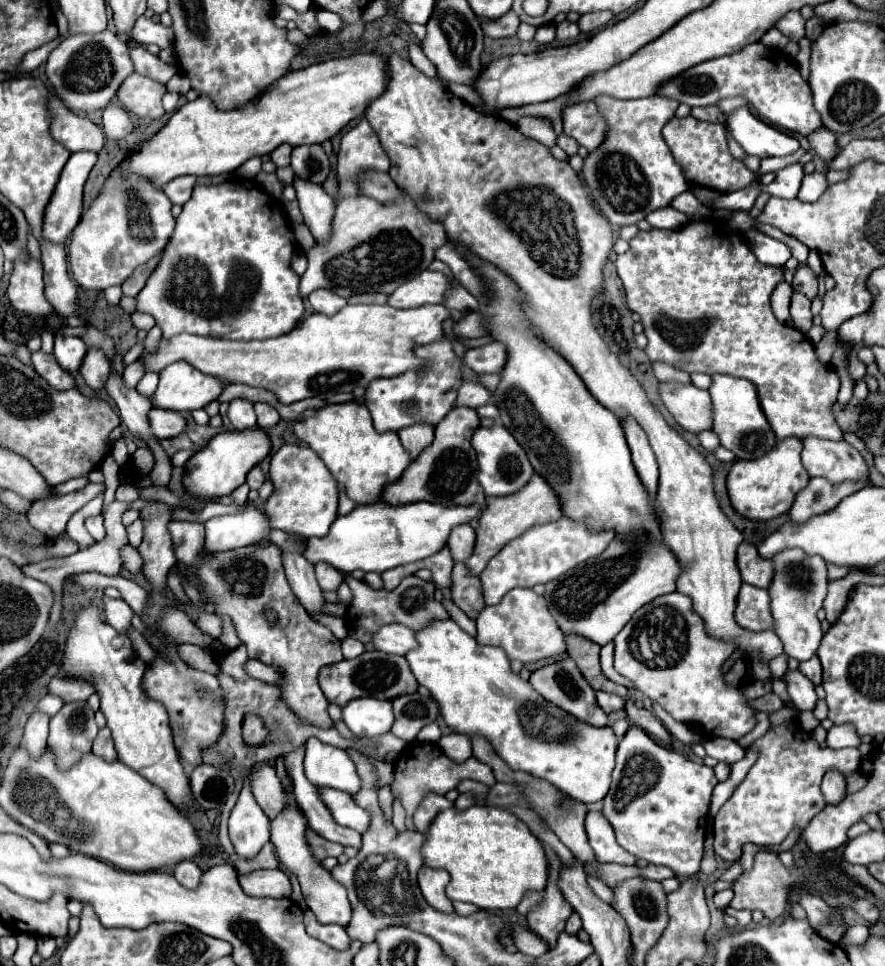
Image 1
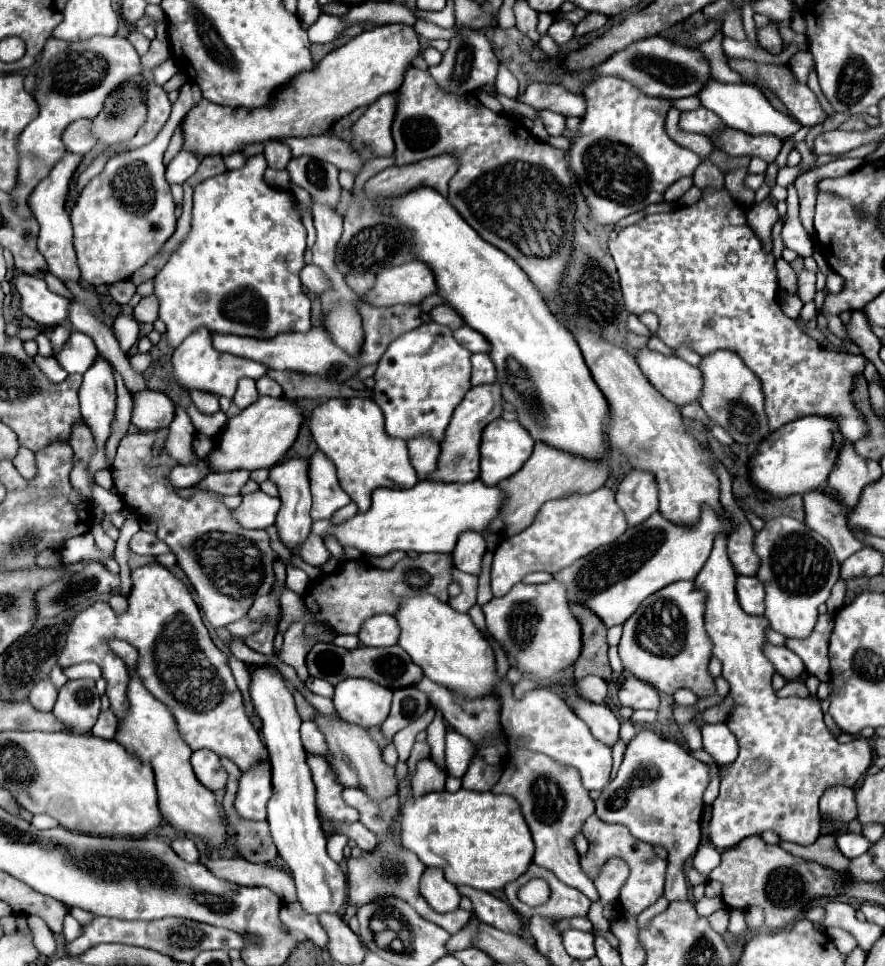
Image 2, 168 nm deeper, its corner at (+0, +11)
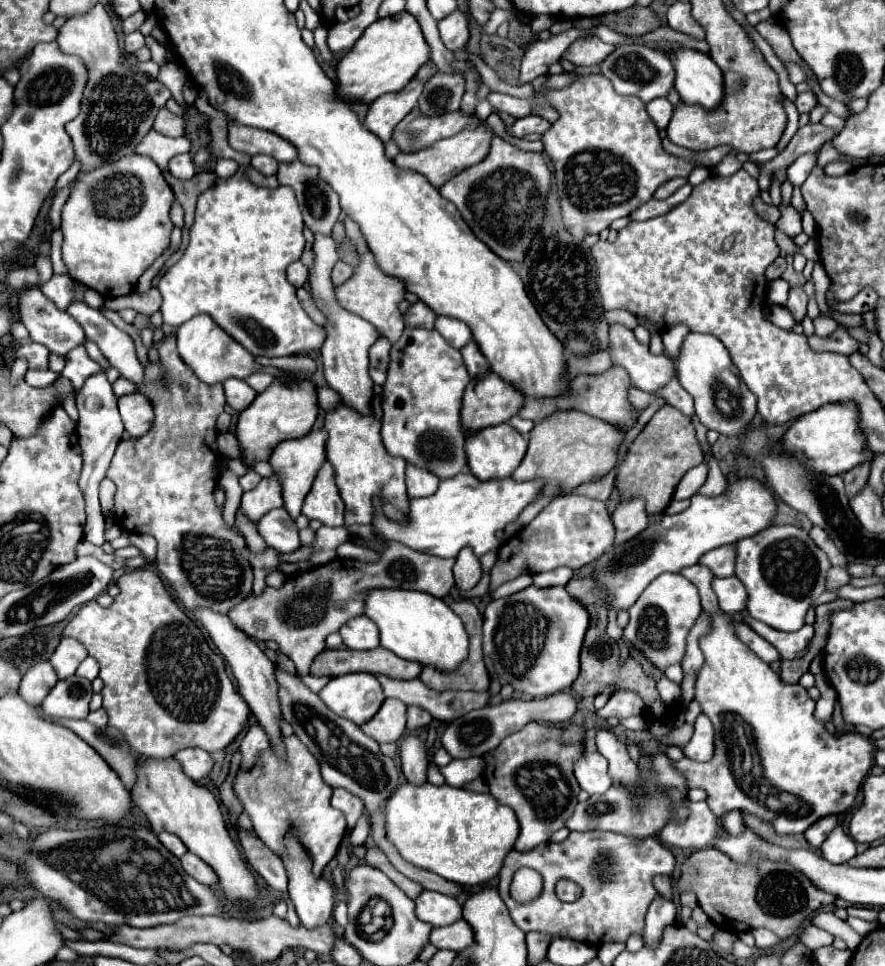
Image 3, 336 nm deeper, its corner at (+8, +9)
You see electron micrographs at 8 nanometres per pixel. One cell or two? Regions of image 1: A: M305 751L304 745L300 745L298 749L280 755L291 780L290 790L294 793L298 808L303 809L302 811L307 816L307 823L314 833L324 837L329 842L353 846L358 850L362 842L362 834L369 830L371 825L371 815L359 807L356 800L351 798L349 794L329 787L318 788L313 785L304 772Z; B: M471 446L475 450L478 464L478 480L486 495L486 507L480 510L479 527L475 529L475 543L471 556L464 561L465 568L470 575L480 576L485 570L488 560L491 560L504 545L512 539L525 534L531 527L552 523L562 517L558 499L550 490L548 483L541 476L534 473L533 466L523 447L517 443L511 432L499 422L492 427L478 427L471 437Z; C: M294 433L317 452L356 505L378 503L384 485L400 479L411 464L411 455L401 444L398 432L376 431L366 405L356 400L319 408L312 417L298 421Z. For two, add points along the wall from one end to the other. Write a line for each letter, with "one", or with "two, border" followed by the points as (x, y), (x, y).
A: two, border (319, 788), (318, 795), (332, 817), (343, 826), (352, 828), (361, 834)
B: two, border (534, 473), (515, 493), (499, 497), (486, 497)
C: one

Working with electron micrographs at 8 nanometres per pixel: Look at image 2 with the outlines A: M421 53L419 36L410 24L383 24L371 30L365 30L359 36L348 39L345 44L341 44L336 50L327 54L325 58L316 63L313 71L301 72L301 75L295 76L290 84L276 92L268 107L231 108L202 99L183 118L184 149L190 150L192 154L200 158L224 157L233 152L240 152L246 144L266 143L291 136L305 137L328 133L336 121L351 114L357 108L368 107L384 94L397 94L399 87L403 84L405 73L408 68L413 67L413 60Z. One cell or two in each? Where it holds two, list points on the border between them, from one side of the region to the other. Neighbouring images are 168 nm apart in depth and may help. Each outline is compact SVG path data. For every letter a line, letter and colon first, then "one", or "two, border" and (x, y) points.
A: one

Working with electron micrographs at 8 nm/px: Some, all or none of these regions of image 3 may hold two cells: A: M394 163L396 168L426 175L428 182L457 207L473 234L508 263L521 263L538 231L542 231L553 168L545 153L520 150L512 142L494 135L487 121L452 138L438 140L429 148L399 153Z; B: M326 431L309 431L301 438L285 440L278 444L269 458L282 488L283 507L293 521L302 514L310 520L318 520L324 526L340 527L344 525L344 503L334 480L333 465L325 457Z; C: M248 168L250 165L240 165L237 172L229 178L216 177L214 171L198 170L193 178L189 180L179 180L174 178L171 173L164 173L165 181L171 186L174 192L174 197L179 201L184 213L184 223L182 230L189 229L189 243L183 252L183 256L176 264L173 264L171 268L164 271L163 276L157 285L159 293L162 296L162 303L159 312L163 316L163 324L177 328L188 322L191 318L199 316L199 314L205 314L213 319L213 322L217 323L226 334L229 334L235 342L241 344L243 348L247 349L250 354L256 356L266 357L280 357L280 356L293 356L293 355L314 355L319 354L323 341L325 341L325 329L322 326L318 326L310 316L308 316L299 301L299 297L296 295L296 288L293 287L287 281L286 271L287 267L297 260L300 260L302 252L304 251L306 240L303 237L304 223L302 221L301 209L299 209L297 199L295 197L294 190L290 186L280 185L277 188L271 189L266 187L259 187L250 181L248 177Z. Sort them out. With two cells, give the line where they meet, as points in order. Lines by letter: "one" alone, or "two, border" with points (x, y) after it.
A: two, border (493, 135), (490, 137), (488, 152), (478, 162), (468, 165), (439, 188)
B: two, border (325, 460), (316, 472), (310, 488), (304, 497), (301, 506), (302, 512)
C: two, border (216, 177), (196, 198), (193, 221), (190, 227)

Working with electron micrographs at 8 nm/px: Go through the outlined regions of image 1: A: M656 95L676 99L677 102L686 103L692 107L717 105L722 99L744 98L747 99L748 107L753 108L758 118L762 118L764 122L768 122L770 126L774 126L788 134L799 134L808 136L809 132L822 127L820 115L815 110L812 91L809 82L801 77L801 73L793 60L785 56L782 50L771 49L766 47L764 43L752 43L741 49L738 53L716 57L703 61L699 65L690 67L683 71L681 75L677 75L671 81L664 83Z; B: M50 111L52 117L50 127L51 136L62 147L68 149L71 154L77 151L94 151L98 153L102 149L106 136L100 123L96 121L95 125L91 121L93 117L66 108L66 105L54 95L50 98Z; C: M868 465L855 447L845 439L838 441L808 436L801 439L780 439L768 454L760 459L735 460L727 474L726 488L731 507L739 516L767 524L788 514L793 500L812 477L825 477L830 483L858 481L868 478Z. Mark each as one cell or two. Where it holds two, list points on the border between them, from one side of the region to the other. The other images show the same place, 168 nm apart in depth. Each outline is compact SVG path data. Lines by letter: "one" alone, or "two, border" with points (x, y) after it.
A: one
B: one
C: two, border (801, 439), (800, 461), (810, 477)

